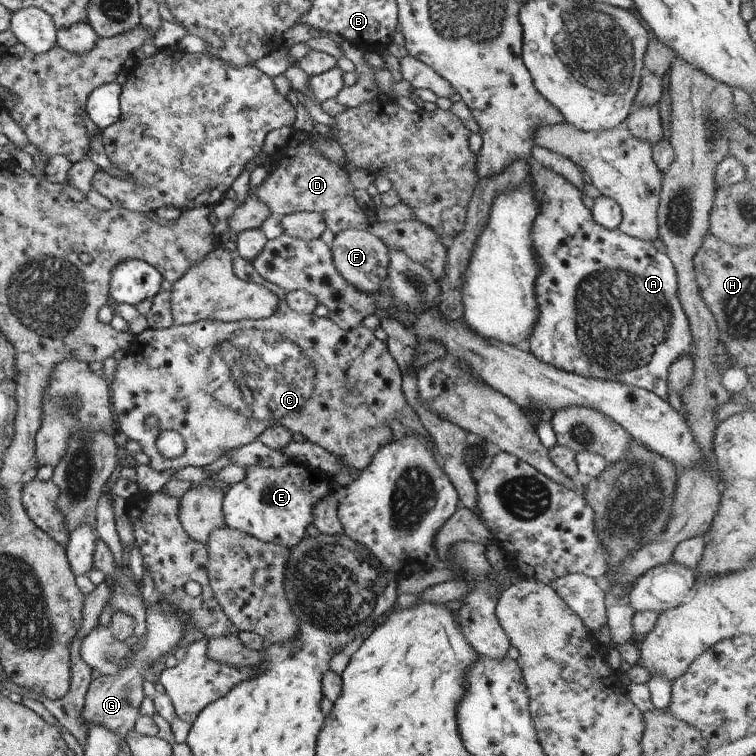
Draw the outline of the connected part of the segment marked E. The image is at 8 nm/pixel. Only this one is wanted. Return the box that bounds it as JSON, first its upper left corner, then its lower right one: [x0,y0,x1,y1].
[221,462,333,548]

